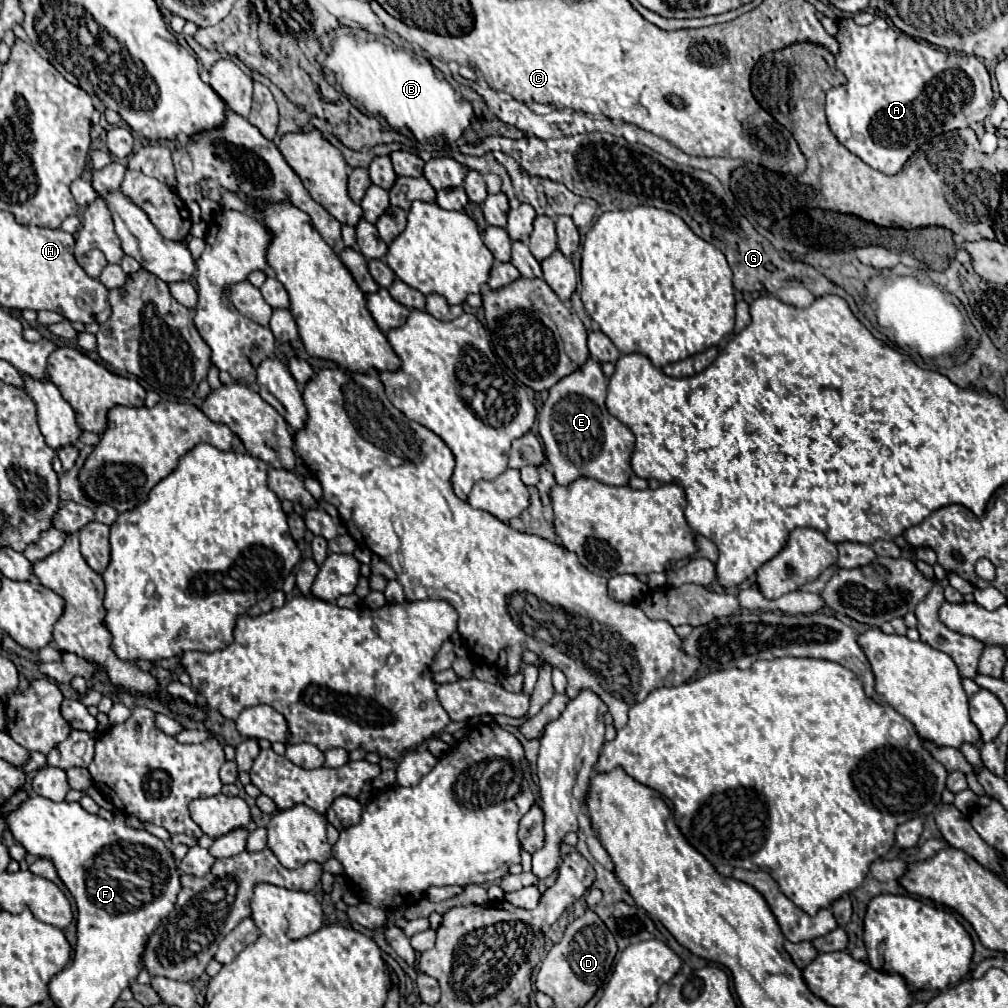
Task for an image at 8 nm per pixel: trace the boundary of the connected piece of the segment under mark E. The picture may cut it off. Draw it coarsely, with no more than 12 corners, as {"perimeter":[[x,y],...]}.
{"perimeter":[[595,359],[551,387],[537,423],[559,485],[627,485],[635,435]]}

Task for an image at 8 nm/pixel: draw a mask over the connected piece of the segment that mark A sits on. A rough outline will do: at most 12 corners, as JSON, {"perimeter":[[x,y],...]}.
{"perimeter":[[839,19],[833,135],[895,175],[991,113],[973,55]]}

